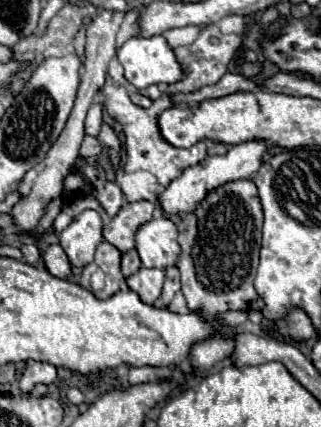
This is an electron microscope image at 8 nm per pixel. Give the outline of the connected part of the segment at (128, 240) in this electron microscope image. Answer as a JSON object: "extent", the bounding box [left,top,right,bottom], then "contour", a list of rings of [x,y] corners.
{"extent":[104,201,156,253],"contour":[[[136,201],[126,203],[114,217],[110,217],[104,225],[104,239],[118,247],[122,253],[134,247],[134,235],[140,225],[148,223],[154,217],[156,203],[152,201]]]}

